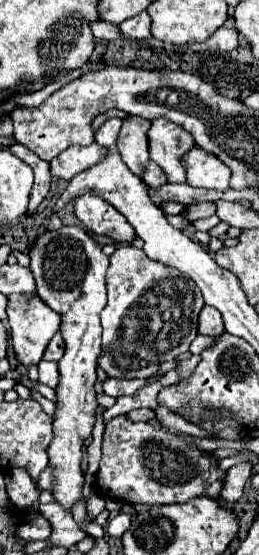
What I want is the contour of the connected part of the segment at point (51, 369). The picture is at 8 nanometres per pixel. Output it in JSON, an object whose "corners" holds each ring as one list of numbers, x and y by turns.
{"corners":[[40,361,38,363,38,369,40,369,40,383,48,385,48,387,56,387,58,385,58,365,54,361]]}

